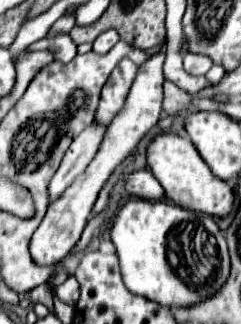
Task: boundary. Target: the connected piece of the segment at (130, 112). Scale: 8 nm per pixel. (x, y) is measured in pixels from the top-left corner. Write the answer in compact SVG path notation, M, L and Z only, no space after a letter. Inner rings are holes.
M160 50L156 56L152 56L148 62L144 62L142 68L138 68L132 90L128 92L128 98L124 104L124 112L120 112L114 118L114 122L108 126L96 158L90 162L88 170L62 194L62 198L56 200L52 206L48 206L48 212L46 212L42 224L32 234L32 240L30 240L30 250L34 250L36 264L56 264L68 254L68 250L72 250L72 246L78 242L78 238L88 222L88 216L98 198L98 192L102 190L102 186L106 184L110 174L136 148L136 144L142 140L142 136L158 124L160 112L162 112L162 82L164 82L162 62L164 62L164 50Z

